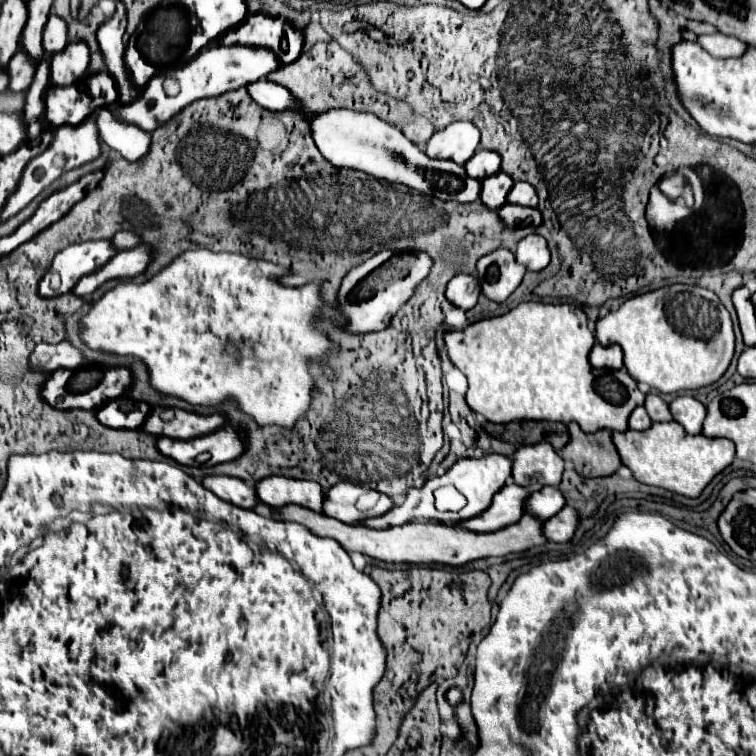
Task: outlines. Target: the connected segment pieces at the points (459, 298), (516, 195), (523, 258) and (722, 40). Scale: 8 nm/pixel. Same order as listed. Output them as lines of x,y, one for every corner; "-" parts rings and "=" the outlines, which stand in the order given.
456,275
446,289
446,297
450,303
454,303
456,307
468,311
476,305
480,295
480,281
474,275
=
526,181
514,183
512,191
508,193
508,203
514,203
514,205
526,205
526,207
536,207
536,205
538,205
536,189
534,189
530,183
526,183
=
528,235
518,243
516,261
526,265
530,271
542,271
550,263
550,249
546,239
540,235
=
722,33
698,35
698,43
714,57
736,57
736,55
742,55
744,47
746,47
736,37
728,37

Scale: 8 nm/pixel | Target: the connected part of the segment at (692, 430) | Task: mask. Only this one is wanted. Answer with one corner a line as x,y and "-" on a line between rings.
680,395
670,403
670,413
674,417
674,421
678,421
686,433
696,435
700,433
704,415
706,415
706,407
688,395

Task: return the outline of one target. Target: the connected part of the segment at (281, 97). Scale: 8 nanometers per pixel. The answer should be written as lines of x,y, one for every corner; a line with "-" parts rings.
258,79
254,83
248,83
246,89
248,89
248,95
264,109
284,111
284,109
290,109
290,107
298,107
292,101
292,95
288,93
288,89
284,89
282,85
272,83
272,81

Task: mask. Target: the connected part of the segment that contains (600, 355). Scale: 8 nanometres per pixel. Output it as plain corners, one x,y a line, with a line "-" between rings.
594,343
590,351
590,363
592,367
606,367
606,369
622,369
622,351
620,345
608,345
602,347
600,343

